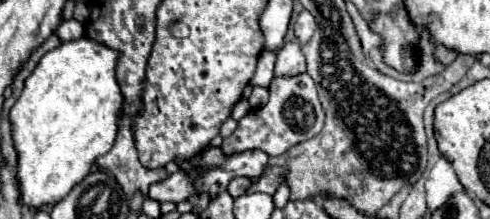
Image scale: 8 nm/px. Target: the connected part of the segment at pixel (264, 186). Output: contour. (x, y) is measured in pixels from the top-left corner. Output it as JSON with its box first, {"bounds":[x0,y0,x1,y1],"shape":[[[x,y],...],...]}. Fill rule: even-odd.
{"bounds":[257,167,285,195],"shape":[[[267,167],[265,169],[265,175],[261,175],[261,179],[257,181],[257,187],[259,187],[257,193],[269,193],[269,195],[273,195],[275,189],[281,183],[285,183],[283,175],[285,175],[285,169],[281,169],[281,167],[273,167],[271,169],[271,167]]]}

